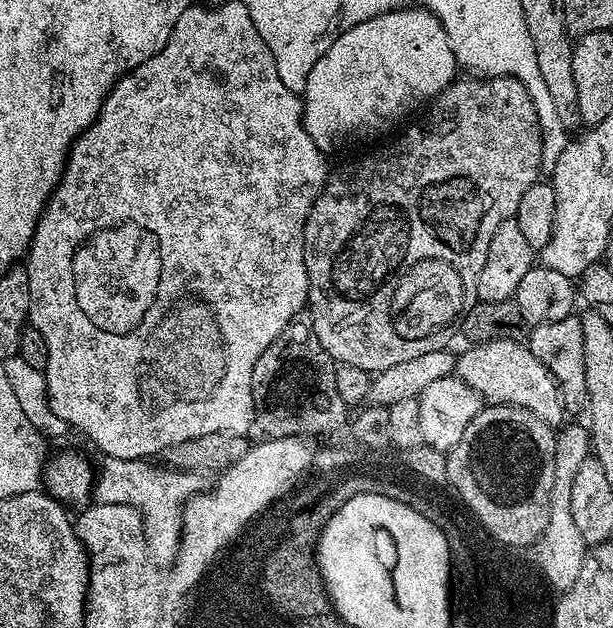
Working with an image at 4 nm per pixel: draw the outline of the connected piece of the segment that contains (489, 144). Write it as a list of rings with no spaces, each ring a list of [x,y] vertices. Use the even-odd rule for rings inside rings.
[[[462,76],[451,82],[437,98],[429,103],[426,115],[414,122],[387,150],[379,154],[366,154],[327,177],[320,196],[312,204],[306,217],[304,228],[304,264],[308,272],[308,321],[313,326],[324,352],[335,363],[352,368],[364,368],[377,372],[384,368],[393,368],[395,364],[404,364],[415,356],[424,356],[424,352],[445,350],[451,344],[454,334],[459,333],[464,316],[478,301],[476,284],[480,280],[480,268],[488,256],[488,244],[492,232],[500,228],[506,218],[514,217],[516,208],[520,208],[520,196],[528,192],[533,182],[539,181],[538,170],[542,165],[542,132],[538,124],[538,113],[528,96],[528,88],[519,78],[486,78],[479,80],[474,76]]]

